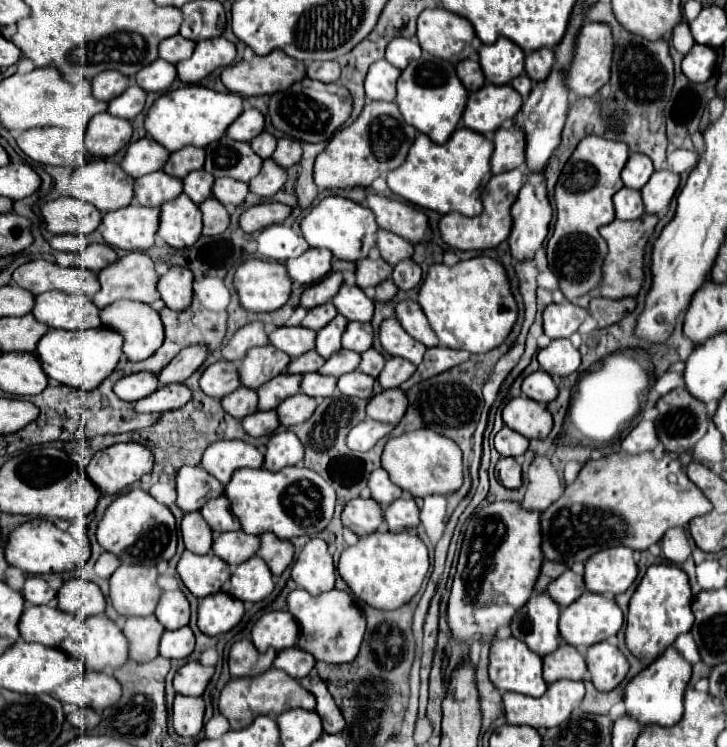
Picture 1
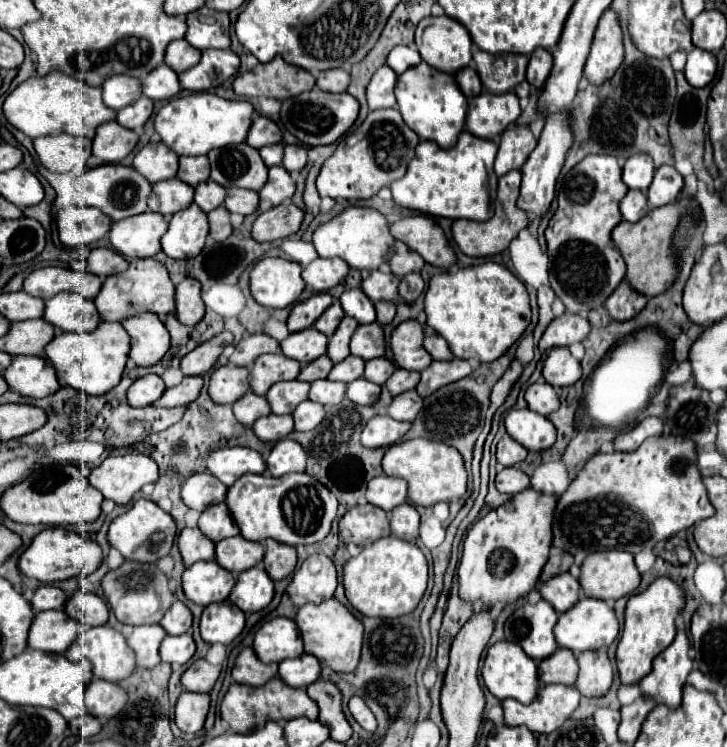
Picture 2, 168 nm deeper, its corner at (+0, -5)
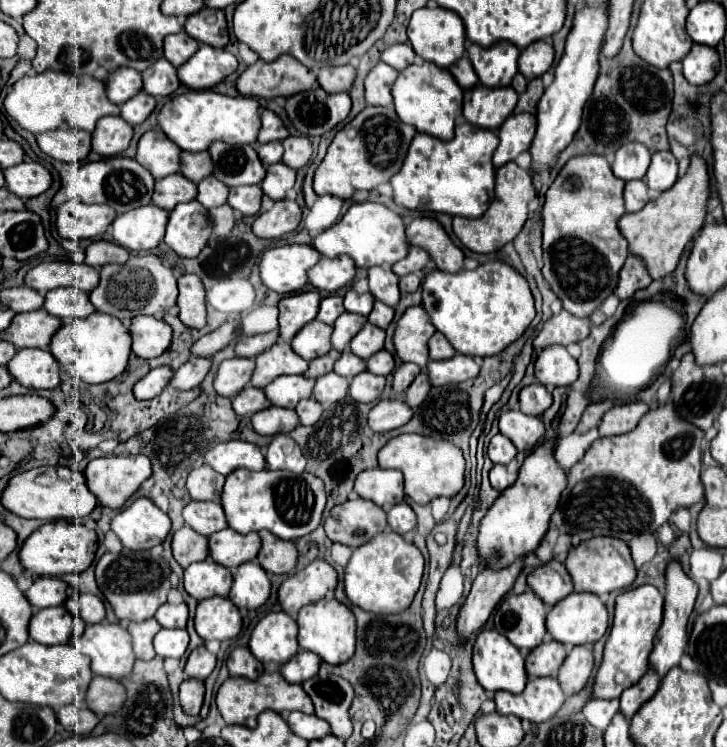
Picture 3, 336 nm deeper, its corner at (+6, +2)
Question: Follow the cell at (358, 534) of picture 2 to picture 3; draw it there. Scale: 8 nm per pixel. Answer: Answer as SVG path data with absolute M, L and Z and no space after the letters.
M357 498L331 508L325 520L325 534L331 542L357 548L369 542L375 534L383 532L385 526L387 518L383 508L371 500Z

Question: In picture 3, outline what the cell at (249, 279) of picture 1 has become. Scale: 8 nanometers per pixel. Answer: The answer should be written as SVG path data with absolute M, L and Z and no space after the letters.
M287 244L269 248L259 264L261 280L279 294L293 294L307 284L307 270L317 264L321 254L309 244Z

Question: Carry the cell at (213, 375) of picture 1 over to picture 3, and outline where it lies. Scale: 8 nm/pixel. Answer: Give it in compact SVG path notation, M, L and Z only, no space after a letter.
M251 358L223 360L213 382L215 390L219 392L219 396L235 398L249 384L253 370L255 370L255 360Z

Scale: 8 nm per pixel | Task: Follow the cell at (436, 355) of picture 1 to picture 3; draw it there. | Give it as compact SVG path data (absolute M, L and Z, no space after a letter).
M455 354L451 360L429 362L427 374L433 386L445 386L451 382L465 382L479 374L479 364L475 358L465 354Z

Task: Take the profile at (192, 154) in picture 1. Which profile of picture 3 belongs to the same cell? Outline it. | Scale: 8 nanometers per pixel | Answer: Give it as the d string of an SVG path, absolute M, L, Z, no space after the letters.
M183 152L181 154L181 174L195 184L199 184L203 178L211 176L213 174L213 160L211 160L209 152L199 152L199 154Z

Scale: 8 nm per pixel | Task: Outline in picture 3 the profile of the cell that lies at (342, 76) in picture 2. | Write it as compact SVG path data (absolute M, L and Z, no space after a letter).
M351 64L335 66L335 68L321 68L319 84L325 92L339 94L339 92L347 92L353 86L355 76L357 76L357 70Z

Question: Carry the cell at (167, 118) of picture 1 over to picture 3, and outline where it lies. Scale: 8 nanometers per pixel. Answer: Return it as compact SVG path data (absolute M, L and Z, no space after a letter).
M189 90L185 94L169 100L159 112L161 130L185 152L203 152L215 140L225 142L229 146L239 144L255 144L257 134L261 130L259 118L259 102L255 98L245 96L223 96L213 90Z

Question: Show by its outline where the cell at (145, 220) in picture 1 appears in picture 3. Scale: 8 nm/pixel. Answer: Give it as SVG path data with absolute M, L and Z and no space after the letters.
M155 204L133 208L131 212L125 212L115 218L113 238L119 246L133 252L151 250L163 240L167 218L169 212Z

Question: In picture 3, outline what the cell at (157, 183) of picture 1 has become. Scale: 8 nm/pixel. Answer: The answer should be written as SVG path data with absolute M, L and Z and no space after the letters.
M177 172L157 180L153 192L153 204L163 210L173 210L181 202L195 200L195 196L197 196L197 186Z

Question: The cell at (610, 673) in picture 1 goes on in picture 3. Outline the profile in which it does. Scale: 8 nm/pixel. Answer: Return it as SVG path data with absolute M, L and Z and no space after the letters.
M575 646L567 654L557 674L557 680L565 696L577 694L587 684L591 672L593 672L593 652L587 646Z

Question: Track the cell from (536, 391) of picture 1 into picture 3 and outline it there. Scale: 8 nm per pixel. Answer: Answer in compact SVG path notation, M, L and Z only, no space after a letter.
M543 384L525 386L519 392L519 410L527 416L541 416L551 406L551 392Z

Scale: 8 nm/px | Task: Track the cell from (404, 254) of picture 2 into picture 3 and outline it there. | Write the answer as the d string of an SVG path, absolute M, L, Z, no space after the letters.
M411 246L407 258L393 264L393 272L397 276L405 276L405 274L411 274L411 272L421 272L429 260L431 260L431 256L427 256L427 252L423 248Z

